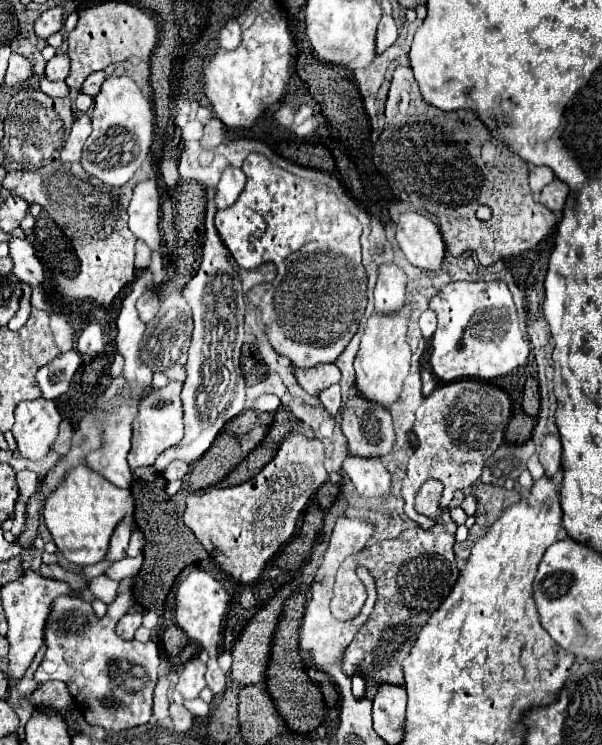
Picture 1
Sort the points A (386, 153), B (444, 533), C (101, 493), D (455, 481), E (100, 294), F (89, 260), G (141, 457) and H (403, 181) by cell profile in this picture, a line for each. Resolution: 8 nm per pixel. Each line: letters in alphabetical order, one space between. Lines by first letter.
A H
B
C
D
E F
G

